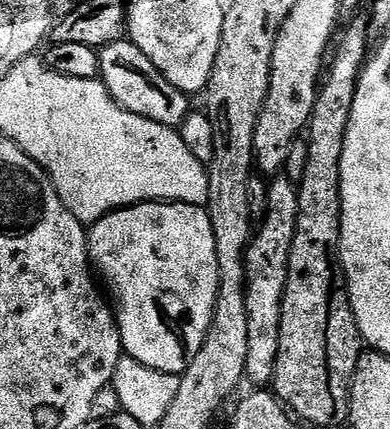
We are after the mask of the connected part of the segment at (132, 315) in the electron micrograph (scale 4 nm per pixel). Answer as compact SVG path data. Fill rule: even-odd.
M136 205L112 211L90 224L87 253L94 274L103 278L115 298L113 314L126 358L166 375L182 375L205 341L219 292L213 225L206 210L186 205Z

